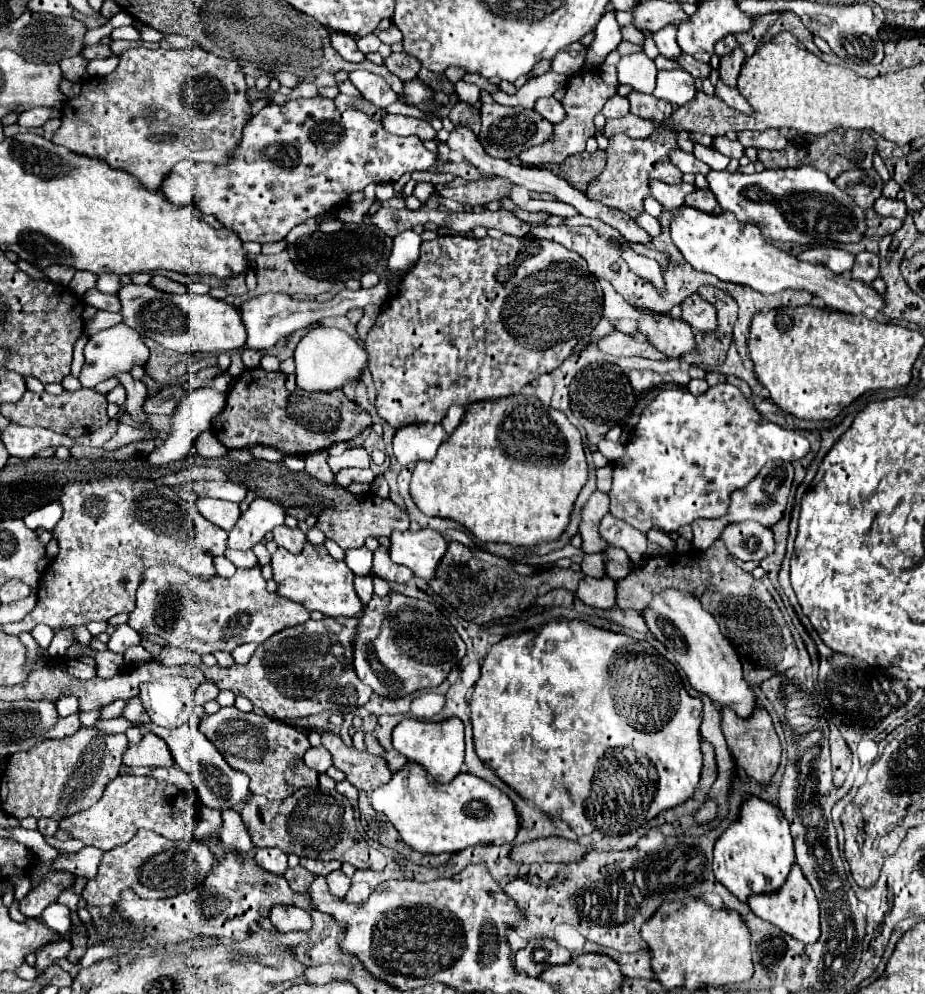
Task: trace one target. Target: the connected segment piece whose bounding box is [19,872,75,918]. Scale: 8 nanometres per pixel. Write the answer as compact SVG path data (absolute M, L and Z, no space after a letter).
M49 872L39 884L37 888L33 888L19 904L19 910L27 916L27 918L41 918L43 910L57 902L59 894L65 892L67 888L71 888L75 884L75 876L71 872Z

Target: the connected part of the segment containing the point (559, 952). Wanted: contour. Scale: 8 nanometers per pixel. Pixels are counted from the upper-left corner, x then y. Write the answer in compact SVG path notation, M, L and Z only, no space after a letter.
M531 940L525 948L517 950L513 956L515 970L525 972L533 978L537 978L545 968L555 964L567 964L571 962L573 954L559 946L555 940Z

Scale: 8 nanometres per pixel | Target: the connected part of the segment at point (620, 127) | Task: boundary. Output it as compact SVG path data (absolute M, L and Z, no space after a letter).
M623 116L623 118L617 118L617 120L607 120L605 128L603 128L603 136L611 138L615 134L627 134L631 138L645 138L653 132L653 124L651 120L643 120L639 116Z

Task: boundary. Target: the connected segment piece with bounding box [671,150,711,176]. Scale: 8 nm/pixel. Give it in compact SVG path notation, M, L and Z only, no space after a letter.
M675 150L671 152L671 162L681 170L681 172L689 172L689 174L703 174L707 176L711 172L711 168L703 162L699 162L693 154L683 152L683 150Z

